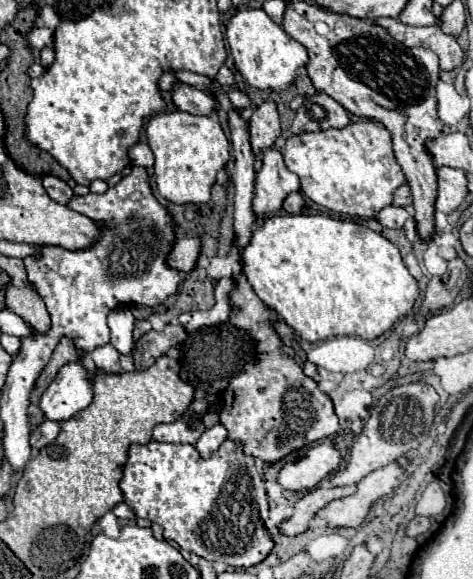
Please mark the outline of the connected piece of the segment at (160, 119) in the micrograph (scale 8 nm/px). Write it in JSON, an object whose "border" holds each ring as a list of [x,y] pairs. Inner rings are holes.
{"border":[[[184,111],[158,113],[150,119],[146,135],[156,157],[154,175],[158,193],[176,205],[208,203],[210,189],[216,183],[216,173],[230,157],[230,143],[216,117],[196,117]]]}

